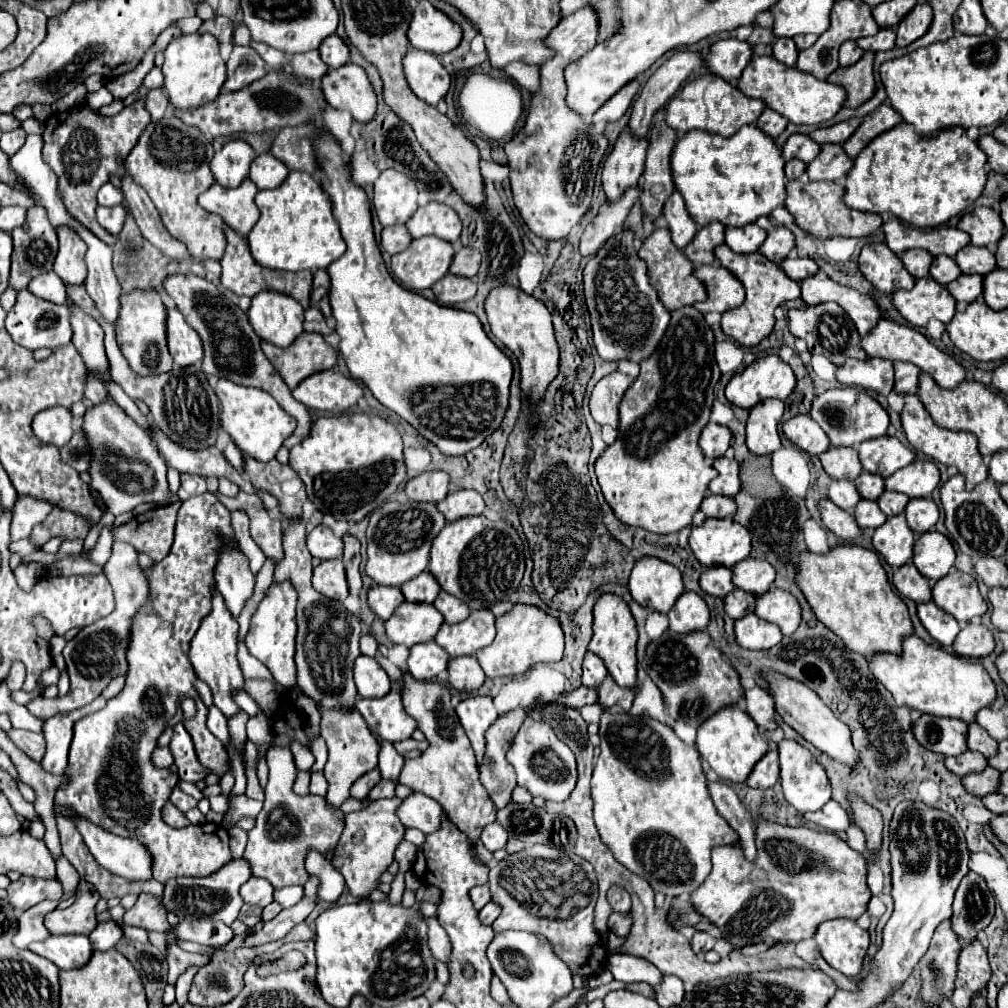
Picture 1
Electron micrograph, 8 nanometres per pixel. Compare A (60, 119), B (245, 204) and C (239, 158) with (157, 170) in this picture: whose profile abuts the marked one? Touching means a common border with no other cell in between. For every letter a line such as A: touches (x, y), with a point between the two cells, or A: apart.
A: touches (136, 141)
B: touches (207, 210)
C: touches (209, 167)

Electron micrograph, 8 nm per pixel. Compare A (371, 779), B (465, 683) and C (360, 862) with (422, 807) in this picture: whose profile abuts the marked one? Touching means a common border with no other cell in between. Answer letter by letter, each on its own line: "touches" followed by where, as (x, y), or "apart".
A: apart
B: apart
C: touches (398, 817)

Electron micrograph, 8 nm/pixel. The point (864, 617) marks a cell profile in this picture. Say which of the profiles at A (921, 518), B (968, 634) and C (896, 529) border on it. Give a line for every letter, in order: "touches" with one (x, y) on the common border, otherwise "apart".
A: apart
B: apart
C: touches (880, 556)

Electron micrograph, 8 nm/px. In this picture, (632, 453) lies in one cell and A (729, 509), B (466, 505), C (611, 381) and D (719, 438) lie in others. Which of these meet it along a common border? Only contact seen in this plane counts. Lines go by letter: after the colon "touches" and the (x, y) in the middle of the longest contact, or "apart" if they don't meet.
A: touches (702, 500)
B: apart
C: touches (621, 400)
D: touches (700, 447)

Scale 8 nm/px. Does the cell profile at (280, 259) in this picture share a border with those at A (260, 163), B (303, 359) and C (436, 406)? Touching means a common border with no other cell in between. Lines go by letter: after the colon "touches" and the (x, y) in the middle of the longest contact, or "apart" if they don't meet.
A: touches (278, 185)
B: apart
C: touches (337, 223)

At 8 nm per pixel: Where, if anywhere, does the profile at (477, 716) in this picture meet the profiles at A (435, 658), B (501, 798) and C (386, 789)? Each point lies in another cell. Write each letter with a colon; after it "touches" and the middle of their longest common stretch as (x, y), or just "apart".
A: apart
B: touches (485, 738)
C: apart

